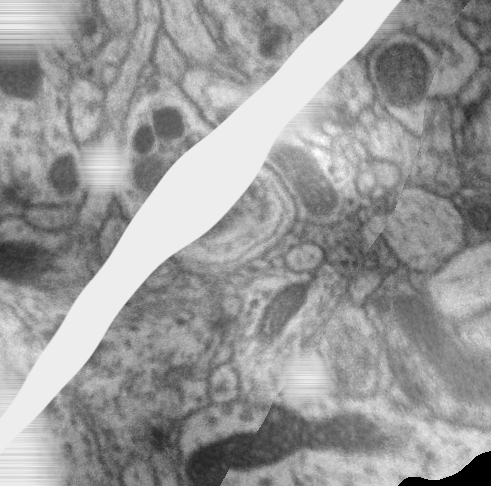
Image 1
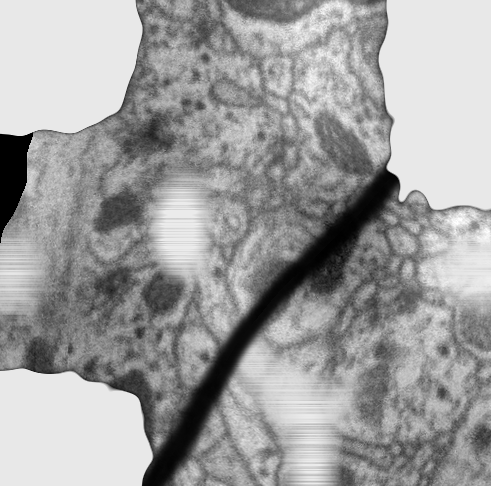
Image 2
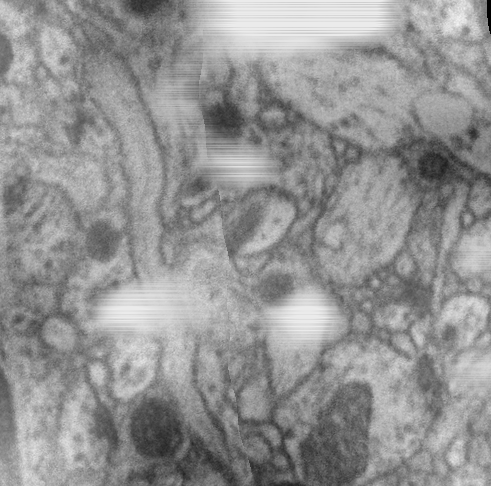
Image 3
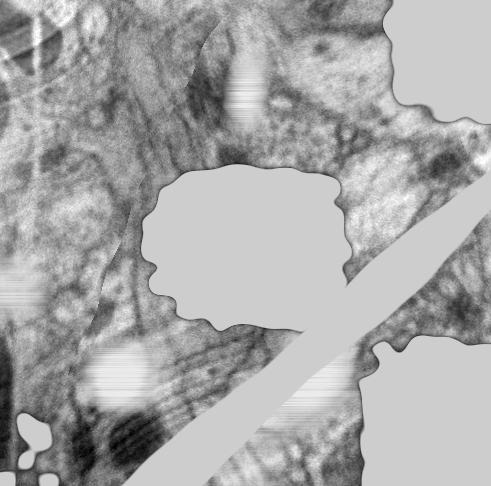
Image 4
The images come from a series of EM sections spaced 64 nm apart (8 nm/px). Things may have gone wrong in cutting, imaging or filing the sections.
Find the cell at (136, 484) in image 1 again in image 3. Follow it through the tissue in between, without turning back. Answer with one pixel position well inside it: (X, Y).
(57, 50)

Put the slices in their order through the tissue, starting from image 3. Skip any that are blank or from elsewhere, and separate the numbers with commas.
3, 4, 2, 1

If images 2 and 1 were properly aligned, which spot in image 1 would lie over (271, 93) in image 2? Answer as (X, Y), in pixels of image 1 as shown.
(215, 369)

